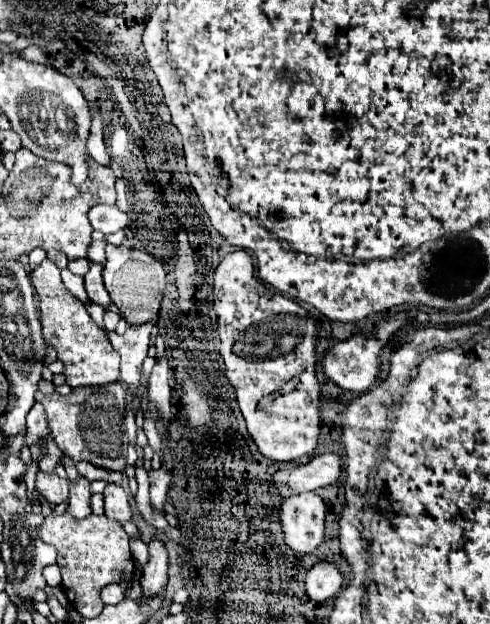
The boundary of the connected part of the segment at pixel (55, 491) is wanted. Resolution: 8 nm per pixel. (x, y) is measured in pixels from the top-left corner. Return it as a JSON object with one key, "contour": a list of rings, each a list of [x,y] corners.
{"contour":[[[42,472],[36,474],[36,492],[44,496],[50,504],[60,504],[68,498],[68,480],[62,480],[56,472]]]}

